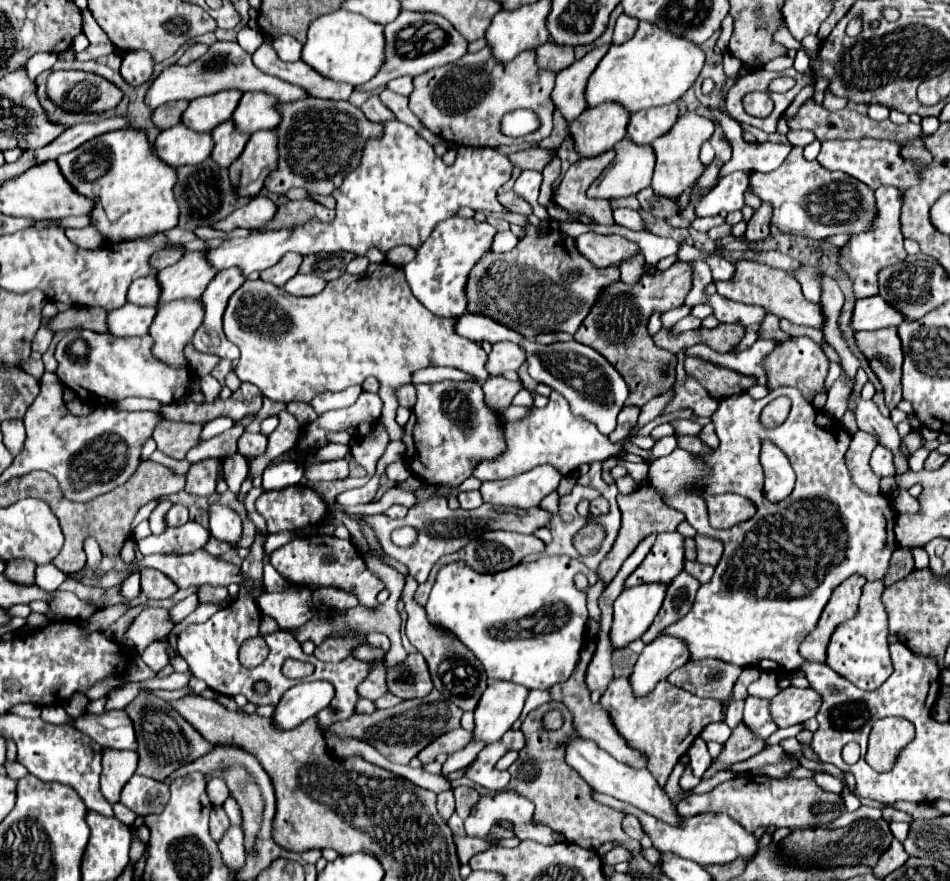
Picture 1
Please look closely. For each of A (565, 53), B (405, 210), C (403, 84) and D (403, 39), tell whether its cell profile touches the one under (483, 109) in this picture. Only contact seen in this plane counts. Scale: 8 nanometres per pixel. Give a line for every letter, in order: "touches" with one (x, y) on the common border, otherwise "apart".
A: touches (542, 67)
B: touches (477, 146)
C: touches (412, 86)
D: touches (440, 66)

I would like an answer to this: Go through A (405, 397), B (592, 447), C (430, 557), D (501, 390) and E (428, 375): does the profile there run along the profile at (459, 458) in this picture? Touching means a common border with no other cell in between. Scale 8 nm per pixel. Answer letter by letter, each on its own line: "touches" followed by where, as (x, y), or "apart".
A: touches (415, 397)
B: touches (496, 455)
C: touches (430, 484)
D: touches (484, 401)
E: touches (443, 380)

